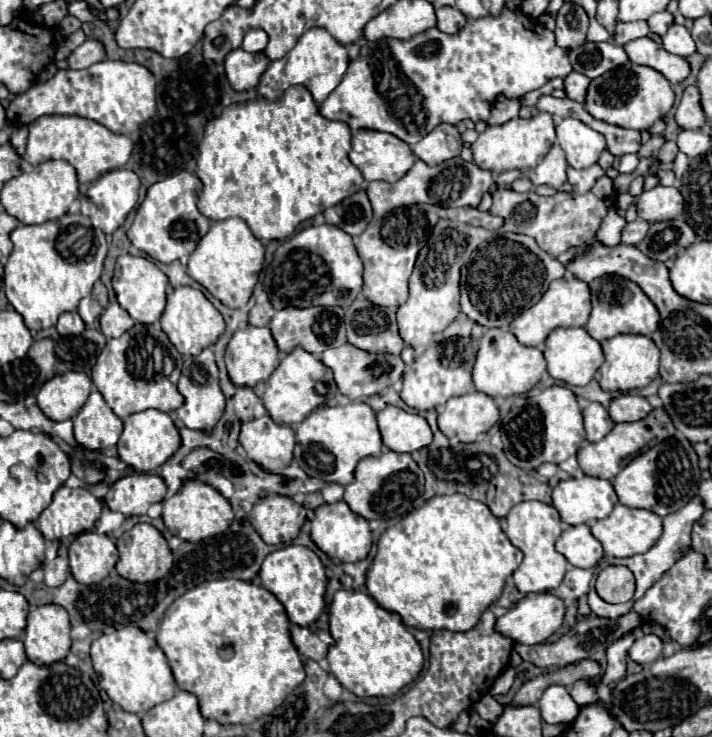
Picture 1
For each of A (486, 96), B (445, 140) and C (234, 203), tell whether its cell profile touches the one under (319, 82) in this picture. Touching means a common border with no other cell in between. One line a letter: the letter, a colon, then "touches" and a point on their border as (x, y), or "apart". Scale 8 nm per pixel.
A: touches (337, 85)
B: apart
C: touches (287, 89)

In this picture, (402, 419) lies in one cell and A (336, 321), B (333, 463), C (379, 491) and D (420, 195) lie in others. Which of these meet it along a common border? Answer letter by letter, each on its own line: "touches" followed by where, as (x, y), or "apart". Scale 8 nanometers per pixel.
A: apart
B: touches (379, 430)
C: touches (397, 451)
D: apart

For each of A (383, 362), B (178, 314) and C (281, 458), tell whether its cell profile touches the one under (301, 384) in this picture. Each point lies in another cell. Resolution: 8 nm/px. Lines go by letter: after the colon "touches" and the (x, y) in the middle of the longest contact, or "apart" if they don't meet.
A: touches (331, 372)
B: apart
C: touches (277, 422)

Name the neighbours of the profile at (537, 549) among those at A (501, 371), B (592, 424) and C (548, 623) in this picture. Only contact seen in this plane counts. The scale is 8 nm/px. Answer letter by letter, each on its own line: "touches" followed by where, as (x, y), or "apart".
A: apart
B: apart
C: touches (536, 592)

